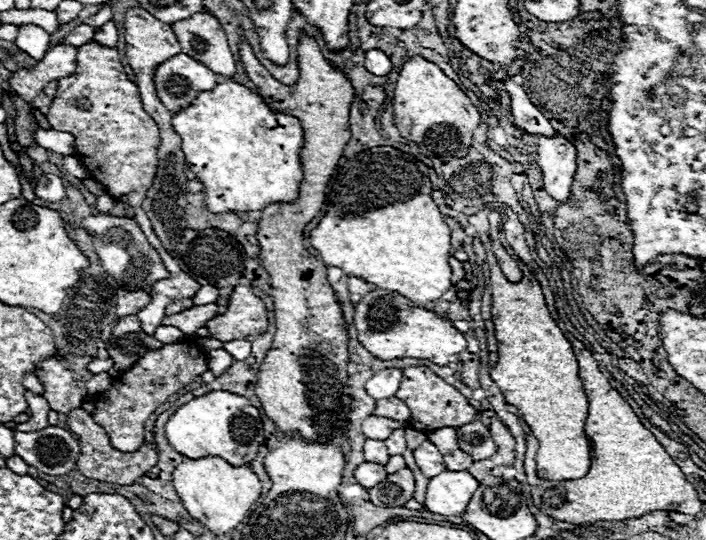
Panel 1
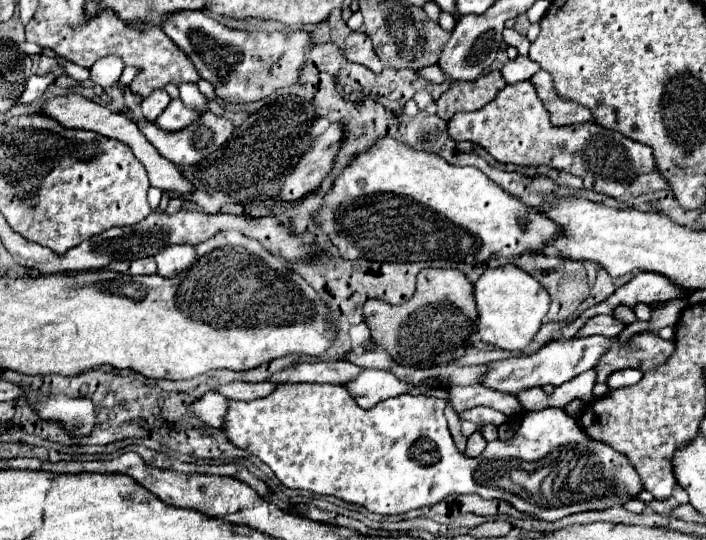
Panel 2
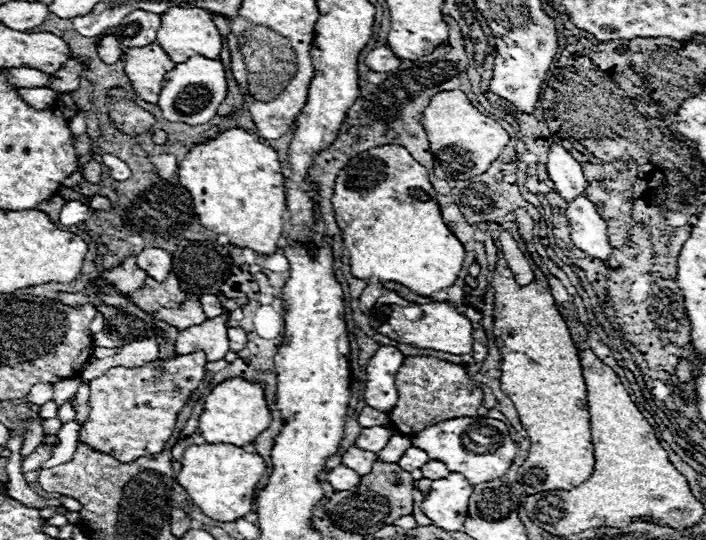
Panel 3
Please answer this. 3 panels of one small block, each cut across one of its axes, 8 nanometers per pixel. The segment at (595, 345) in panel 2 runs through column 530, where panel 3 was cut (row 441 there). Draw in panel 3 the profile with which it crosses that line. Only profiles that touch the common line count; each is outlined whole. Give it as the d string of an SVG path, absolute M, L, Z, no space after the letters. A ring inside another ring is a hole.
M372 426L372 428L362 428L362 432L358 434L354 446L366 452L374 452L378 454L390 440L394 432L388 426Z

